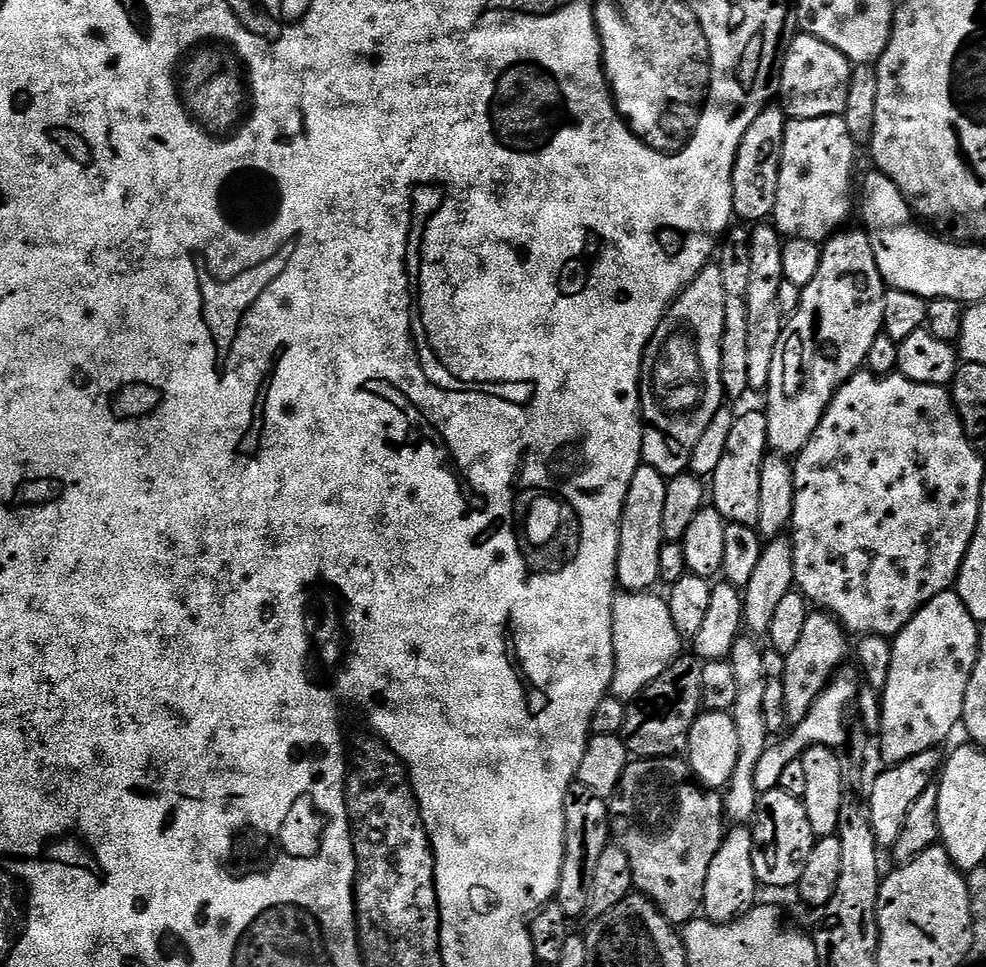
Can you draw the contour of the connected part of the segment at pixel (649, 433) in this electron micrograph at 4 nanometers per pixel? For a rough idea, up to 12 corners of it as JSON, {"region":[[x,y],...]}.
{"region":[[709,262],[640,371],[643,463],[666,478],[725,407],[726,289]]}

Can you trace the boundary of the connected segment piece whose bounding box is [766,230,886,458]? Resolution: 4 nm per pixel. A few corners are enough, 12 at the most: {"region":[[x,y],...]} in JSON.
{"region":[[867,231],[837,232],[774,350],[768,447],[800,455],[882,335]]}

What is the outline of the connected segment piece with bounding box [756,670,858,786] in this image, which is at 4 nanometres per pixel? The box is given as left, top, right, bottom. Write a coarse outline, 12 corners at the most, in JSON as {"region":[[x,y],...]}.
{"region":[[841,670],[810,714],[758,758],[757,785],[779,785],[808,748],[840,750],[857,673]]}

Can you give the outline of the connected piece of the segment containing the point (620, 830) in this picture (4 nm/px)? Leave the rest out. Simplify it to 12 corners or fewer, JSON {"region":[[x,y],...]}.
{"region":[[636,758],[610,804],[635,891],[701,911],[724,801],[683,759]]}

